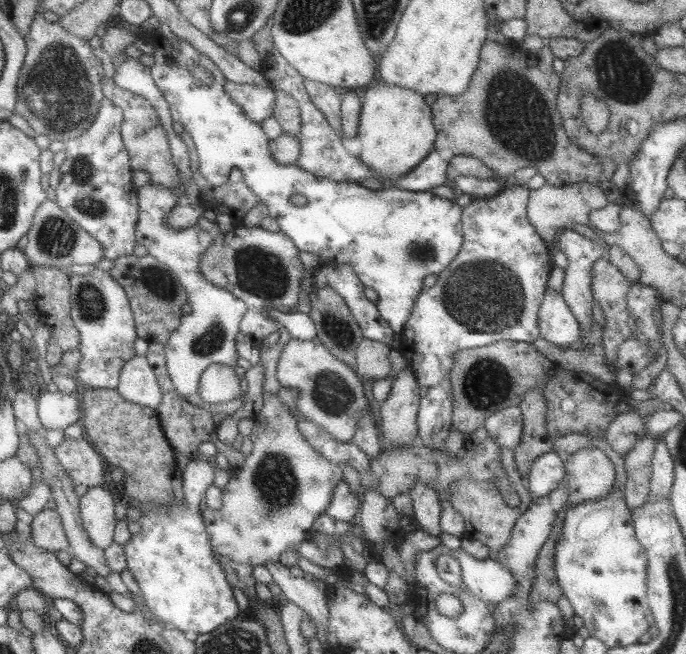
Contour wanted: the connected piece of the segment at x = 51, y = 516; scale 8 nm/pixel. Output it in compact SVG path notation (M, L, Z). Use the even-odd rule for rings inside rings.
M42 509L35 513L30 523L31 543L49 551L68 550L68 540L63 532L56 509Z

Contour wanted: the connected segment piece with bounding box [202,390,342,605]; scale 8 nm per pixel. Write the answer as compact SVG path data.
M262 390L261 395L263 402L253 418L253 427L248 436L252 442L251 451L244 458L243 465L233 470L227 484L224 485L221 507L202 509L205 533L209 535L209 545L224 570L225 579L248 597L250 605L255 605L259 601L255 595L256 580L251 575L253 566L278 561L283 551L296 551L301 540L310 538L313 520L319 513L325 512L336 484L342 479L341 467L319 455L299 434L296 420L289 414L287 406L277 398L277 394Z

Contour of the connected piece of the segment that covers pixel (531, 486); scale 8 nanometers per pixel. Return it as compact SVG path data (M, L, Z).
M551 450L533 460L525 482L530 496L545 496L565 482L563 459L563 455Z

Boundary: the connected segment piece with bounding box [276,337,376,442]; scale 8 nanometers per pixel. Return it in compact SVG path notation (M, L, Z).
M316 337L309 340L289 339L276 361L276 379L281 387L297 390L295 408L299 415L341 442L351 441L357 419L364 412L376 409L374 402L365 396L356 372L335 359Z

